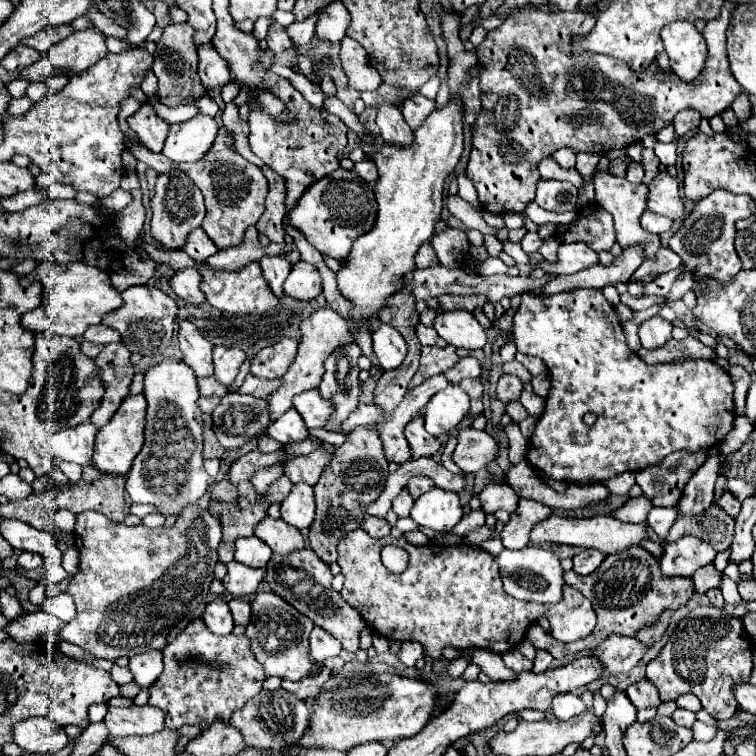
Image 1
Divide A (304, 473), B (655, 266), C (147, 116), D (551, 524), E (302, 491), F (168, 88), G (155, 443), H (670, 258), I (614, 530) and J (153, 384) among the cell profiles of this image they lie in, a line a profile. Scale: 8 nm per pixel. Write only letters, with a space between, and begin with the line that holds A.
A
B H
C
D I
E
F
G J

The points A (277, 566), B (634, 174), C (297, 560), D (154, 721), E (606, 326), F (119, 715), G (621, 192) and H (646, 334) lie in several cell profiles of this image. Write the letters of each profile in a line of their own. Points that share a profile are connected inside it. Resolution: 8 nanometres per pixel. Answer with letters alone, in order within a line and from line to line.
A C
B
D F
E
G
H

